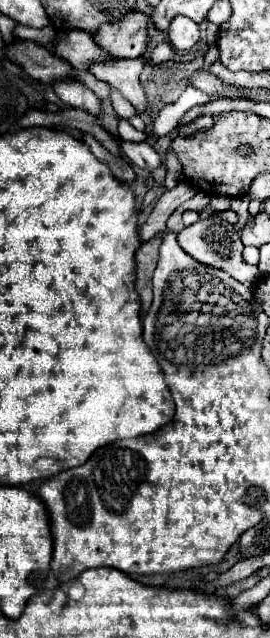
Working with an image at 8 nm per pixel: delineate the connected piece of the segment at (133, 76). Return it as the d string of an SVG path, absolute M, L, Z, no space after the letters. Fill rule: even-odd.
M122 58L116 62L108 62L108 64L94 64L90 72L94 76L98 76L100 80L118 88L122 92L122 96L136 110L144 112L148 108L148 100L146 100L146 94L142 90L140 78L138 78L144 66L146 66L144 58Z

